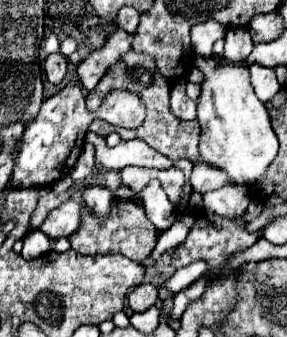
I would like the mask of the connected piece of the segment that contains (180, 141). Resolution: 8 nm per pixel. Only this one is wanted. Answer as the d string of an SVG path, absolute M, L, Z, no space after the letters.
M129 50L127 54L123 54L117 60L117 64L111 66L107 70L107 74L99 80L99 84L95 86L95 90L91 90L87 94L87 108L89 110L95 110L103 102L103 96L107 92L111 92L111 88L121 88L121 90L137 92L143 98L143 102L147 104L147 118L145 118L145 122L139 128L133 128L133 130L117 128L117 126L111 126L107 122L95 120L89 126L89 132L99 134L99 136L109 136L111 132L117 132L123 140L135 140L135 138L139 138L139 140L147 142L153 150L165 154L171 160L187 158L193 164L197 162L197 158L199 158L199 150L197 150L197 144L199 144L199 124L197 124L197 120L193 120L193 122L177 120L169 112L169 92L171 92L171 88L169 88L169 84L165 84L165 78L157 72L157 66L155 66L153 56L149 56L145 52L135 52L135 50Z

